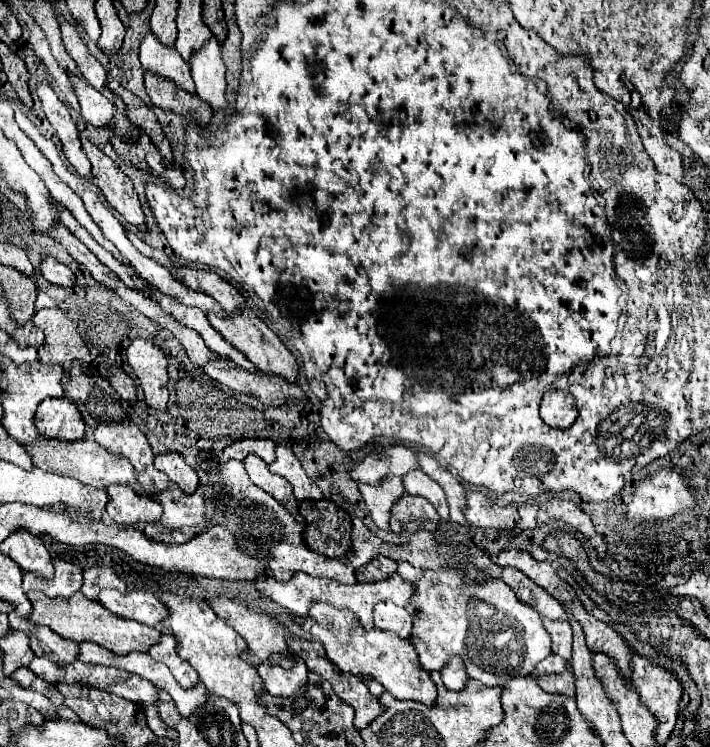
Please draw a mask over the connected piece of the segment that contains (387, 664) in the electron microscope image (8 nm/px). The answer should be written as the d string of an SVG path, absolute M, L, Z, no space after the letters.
M312 603L306 617L288 613L290 619L294 619L304 631L308 631L316 641L320 641L326 649L326 657L340 667L344 673L352 673L356 677L370 677L384 685L388 693L392 693L396 699L412 699L422 701L424 705L432 705L436 701L436 685L430 679L430 673L420 667L420 661L416 657L416 651L410 641L400 639L396 633L372 629L366 631L360 621L356 621L356 615L350 609L336 609L328 603Z

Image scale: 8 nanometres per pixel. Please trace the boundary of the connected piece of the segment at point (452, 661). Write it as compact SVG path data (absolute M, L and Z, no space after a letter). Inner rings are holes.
M450 657L444 669L440 669L440 675L444 685L452 691L462 691L470 679L464 669L464 661L460 661L460 657Z

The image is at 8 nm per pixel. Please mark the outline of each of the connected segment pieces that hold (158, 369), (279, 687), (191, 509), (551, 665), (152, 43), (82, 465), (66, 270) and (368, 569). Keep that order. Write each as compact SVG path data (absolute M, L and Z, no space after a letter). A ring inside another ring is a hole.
M134 339L126 349L126 363L138 377L144 389L144 401L152 409L166 409L168 401L168 375L166 375L166 355L148 339Z
M294 657L294 667L292 669L282 669L278 663L264 663L258 667L260 677L264 679L264 689L270 695L276 697L290 697L290 695L298 695L296 699L296 711L302 711L308 701L304 695L300 695L304 691L306 685L306 677L308 677L308 669L304 665L302 659Z
M166 489L158 495L164 509L160 523L164 527L182 527L182 525L206 525L204 513L204 491L186 495L182 489Z
M550 655L550 657L546 657L544 661L540 661L540 663L536 665L532 677L536 679L536 677L548 675L548 673L562 673L562 671L566 671L566 669L570 669L570 665L568 665L564 659L560 659L558 655Z
M154 33L144 35L140 45L140 61L142 69L146 73L160 75L172 83L176 83L180 89L194 95L194 81L190 77L190 65L182 61L176 49L162 45Z
M40 437L34 443L26 445L26 451L32 455L34 465L44 469L44 471L52 471L58 475L66 475L66 477L74 477L86 485L104 489L108 485L130 485L132 489L136 489L140 495L150 495L146 493L140 483L134 477L134 469L126 459L120 459L108 451L104 451L104 447L100 447L96 441L88 441L88 439L80 439L80 441L58 441L58 439L46 439Z
M44 257L42 259L42 275L46 281L60 285L60 287L74 287L76 283L76 275L72 273L72 269L60 261L56 261L54 257Z
M374 557L370 563L362 565L360 569L356 569L356 579L358 581L368 581L368 583L374 583L374 581L382 581L386 579L390 573L396 571L396 561L388 559L388 557Z

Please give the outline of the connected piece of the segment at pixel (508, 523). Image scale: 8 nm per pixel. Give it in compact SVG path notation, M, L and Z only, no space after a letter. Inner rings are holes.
M468 491L464 515L470 525L482 529L514 529L518 521L516 507L500 507L478 491Z

